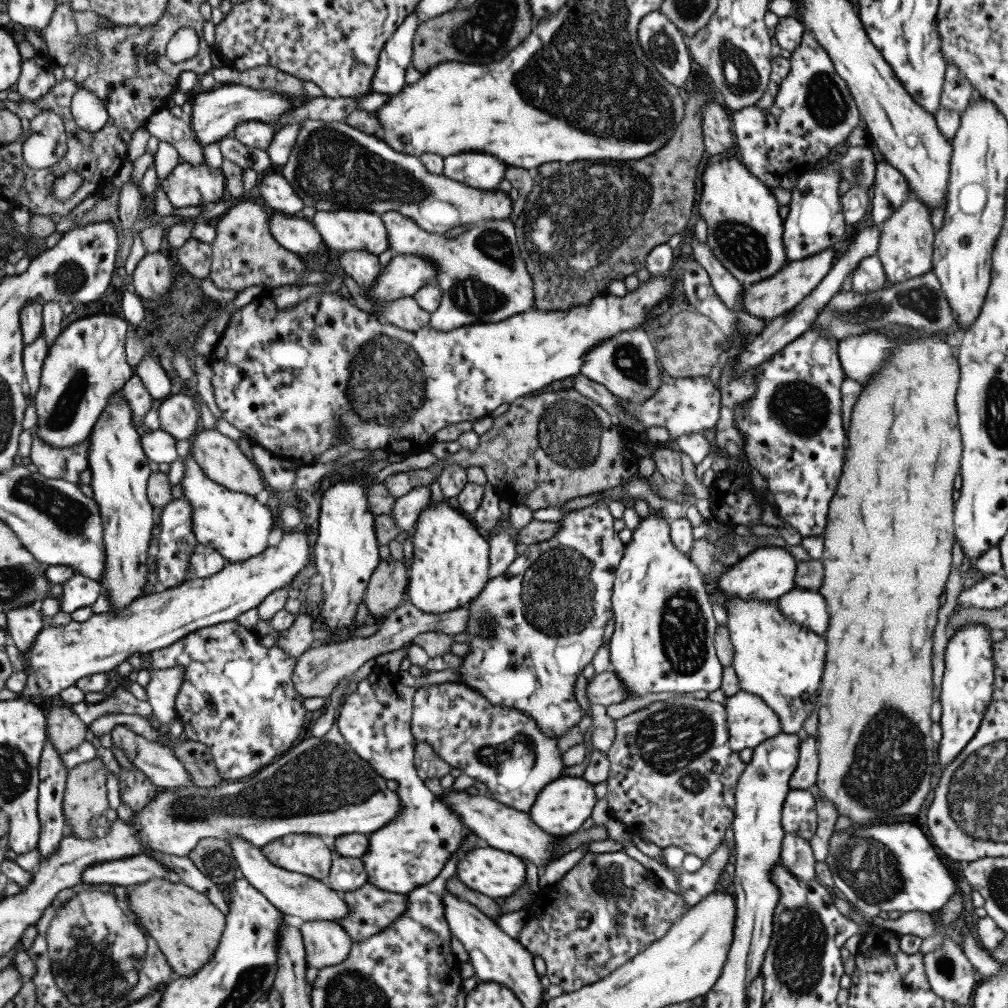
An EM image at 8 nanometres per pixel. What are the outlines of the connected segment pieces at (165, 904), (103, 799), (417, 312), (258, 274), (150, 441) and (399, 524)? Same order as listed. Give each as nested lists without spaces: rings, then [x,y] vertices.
[[[165,877],[128,886],[124,906],[158,944],[175,977],[187,978],[199,972],[212,959],[225,929],[225,915],[208,896],[182,881],[174,883]]]
[[[96,756],[92,761],[82,762],[76,768],[69,770],[66,782],[66,788],[63,796],[63,812],[66,824],[72,827],[71,834],[80,840],[92,840],[99,838],[94,829],[90,827],[92,818],[99,822],[99,825],[104,821],[104,814],[108,806],[108,797],[106,790],[106,771],[107,768],[100,757]]]
[[[402,297],[380,306],[382,320],[398,328],[414,332],[430,324],[431,313],[418,306],[412,297]]]
[[[237,201],[237,203],[221,215],[216,229],[216,237],[211,244],[211,271],[209,277],[220,290],[238,290],[238,293],[248,286],[265,287],[266,290],[286,286],[301,285],[302,278],[308,268],[297,254],[288,251],[276,242],[270,232],[270,210],[263,203]]]
[[[157,429],[142,433],[141,446],[150,462],[169,464],[180,460],[176,450],[176,438],[165,430]]]
[[[430,486],[414,488],[409,494],[394,501],[389,515],[400,533],[410,531],[418,521],[419,515],[431,501]]]

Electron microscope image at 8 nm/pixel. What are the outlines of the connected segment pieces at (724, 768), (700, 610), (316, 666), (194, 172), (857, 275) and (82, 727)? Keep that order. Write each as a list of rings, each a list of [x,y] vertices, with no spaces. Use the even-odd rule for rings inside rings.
[[[676,696],[666,698],[666,700],[655,701],[650,705],[631,712],[619,720],[615,720],[616,740],[607,750],[608,760],[610,760],[610,774],[608,775],[608,793],[605,796],[608,800],[608,806],[613,818],[620,820],[625,824],[628,834],[636,838],[648,838],[656,846],[666,848],[666,846],[675,846],[682,848],[685,854],[696,854],[700,860],[706,862],[718,848],[718,844],[724,840],[726,828],[732,824],[735,817],[736,800],[735,788],[738,784],[740,775],[744,772],[747,764],[740,760],[739,752],[732,750],[728,744],[728,730],[726,708],[720,702],[710,699],[696,699],[688,696]]]
[[[657,512],[642,518],[638,529],[632,532],[614,574],[611,599],[615,628],[609,644],[609,660],[610,669],[620,676],[628,692],[628,700],[662,692],[714,692],[720,688],[724,670],[715,652],[717,623],[712,615],[712,595],[706,592],[707,583],[703,582],[703,574],[691,558],[674,546],[668,516],[659,518]]]
[[[405,600],[393,611],[380,618],[379,629],[368,637],[355,637],[338,643],[309,648],[298,658],[292,673],[292,682],[296,692],[302,698],[328,698],[337,685],[354,674],[367,660],[376,658],[380,654],[388,655],[401,649],[406,643],[423,632],[438,632],[455,635],[465,632],[468,627],[468,608],[466,606],[452,609],[452,611],[435,614],[422,612],[410,600]]]
[[[182,160],[161,185],[173,208],[180,208],[220,201],[225,179],[218,171],[212,172],[205,163],[192,166]]]
[[[878,255],[862,258],[852,272],[852,288],[860,294],[870,294],[882,290],[887,276]]]
[[[70,705],[50,707],[47,718],[49,740],[59,753],[65,753],[86,741],[88,726]]]

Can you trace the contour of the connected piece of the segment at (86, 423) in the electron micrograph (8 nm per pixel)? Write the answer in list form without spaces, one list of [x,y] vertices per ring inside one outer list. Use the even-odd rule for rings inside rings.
[[[108,314],[90,315],[67,324],[48,349],[41,368],[40,386],[35,394],[38,418],[36,434],[40,440],[53,448],[62,449],[82,443],[88,438],[108,403],[108,397],[122,389],[124,383],[135,374],[135,369],[127,363],[124,354],[124,343],[130,333],[132,327],[124,318]]]

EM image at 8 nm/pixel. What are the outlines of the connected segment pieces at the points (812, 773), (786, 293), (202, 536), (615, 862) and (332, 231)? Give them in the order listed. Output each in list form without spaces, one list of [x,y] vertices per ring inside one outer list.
[[[808,735],[800,741],[799,759],[797,767],[789,780],[790,790],[809,789],[817,784],[819,767],[817,740]]]
[[[832,247],[823,252],[809,256],[799,261],[787,263],[772,277],[752,283],[746,288],[742,296],[744,312],[764,320],[775,319],[780,315],[789,313],[800,301],[810,295],[820,284],[820,281],[828,274],[837,257]]]
[[[191,455],[184,457],[182,461],[186,470],[181,484],[182,489],[184,489],[184,498],[190,502],[190,507],[192,508],[192,529],[197,542],[215,548],[230,563],[251,559],[252,556],[259,555],[262,551],[266,550],[266,547],[268,547],[268,537],[274,524],[270,508],[267,505],[261,504],[256,500],[255,496],[232,492],[224,486],[209,480],[208,476],[204,474]]]
[[[615,851],[600,854],[588,854],[570,869],[565,876],[558,882],[554,883],[543,895],[535,898],[532,904],[527,909],[526,924],[520,935],[516,938],[532,955],[539,955],[546,962],[546,976],[551,984],[558,986],[563,992],[576,992],[587,986],[587,984],[594,984],[597,980],[602,980],[606,976],[612,975],[620,966],[627,964],[632,958],[640,955],[644,950],[647,950],[653,943],[661,940],[680,916],[684,916],[684,912],[688,912],[690,905],[678,895],[678,893],[668,892],[663,883],[654,875],[654,872],[646,869],[640,862],[631,858],[624,852]]]
[[[316,211],[312,217],[314,226],[325,246],[339,252],[350,250],[368,250],[378,256],[389,249],[387,244],[388,230],[381,215],[366,211]]]

